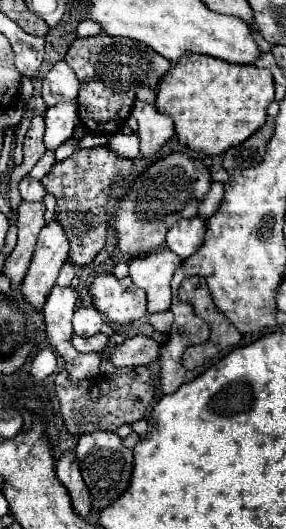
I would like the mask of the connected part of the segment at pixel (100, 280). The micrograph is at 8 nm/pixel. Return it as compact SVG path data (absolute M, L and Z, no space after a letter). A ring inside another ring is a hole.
M100 273L88 291L94 307L104 313L110 323L126 325L146 315L146 293L142 293L130 277L116 279L114 273Z

